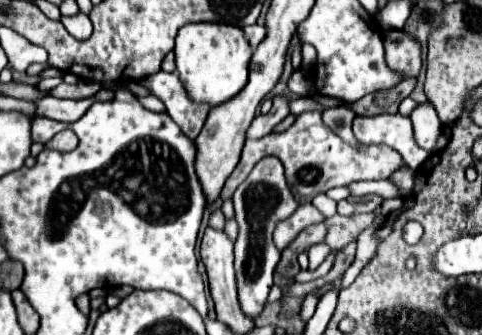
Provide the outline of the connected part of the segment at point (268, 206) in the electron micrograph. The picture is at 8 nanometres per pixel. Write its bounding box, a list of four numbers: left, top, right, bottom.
[233,157,299,317]

